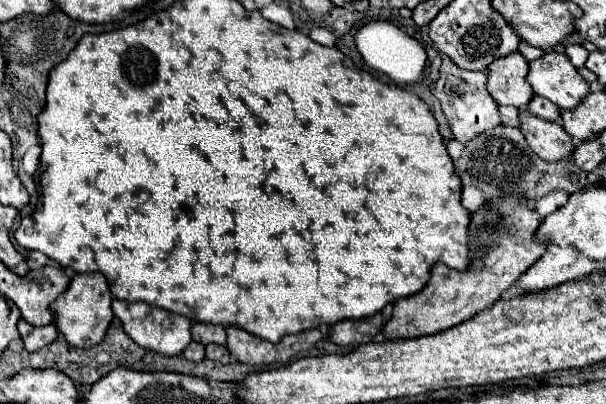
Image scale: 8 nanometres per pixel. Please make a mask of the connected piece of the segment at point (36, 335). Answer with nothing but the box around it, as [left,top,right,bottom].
[18,319,58,353]

